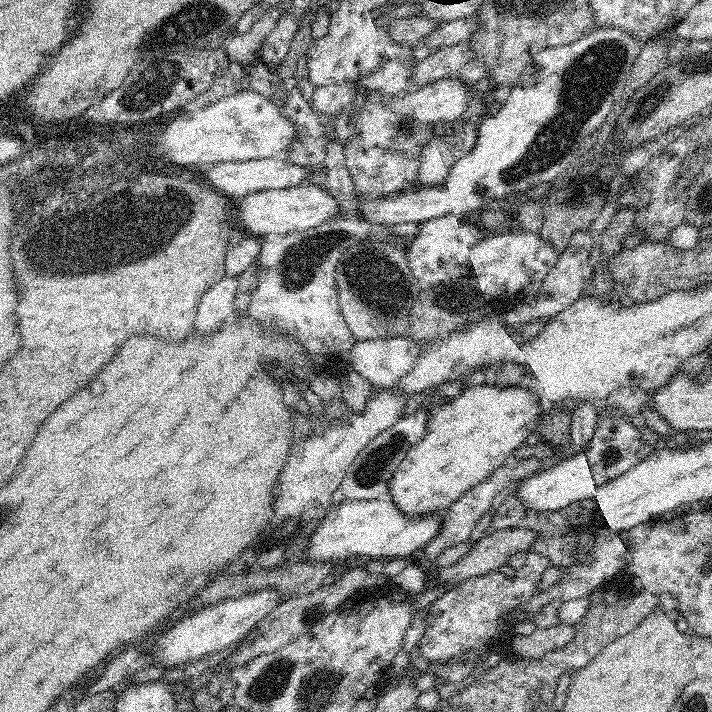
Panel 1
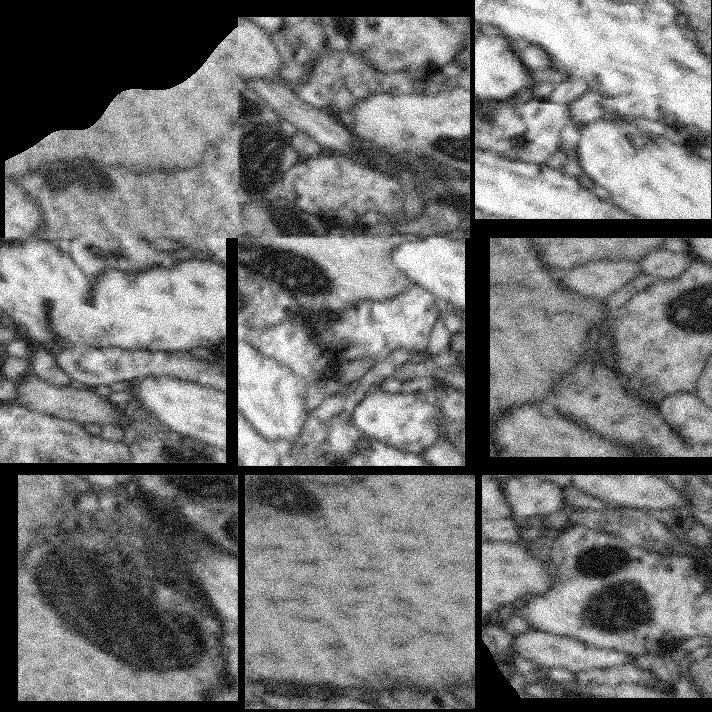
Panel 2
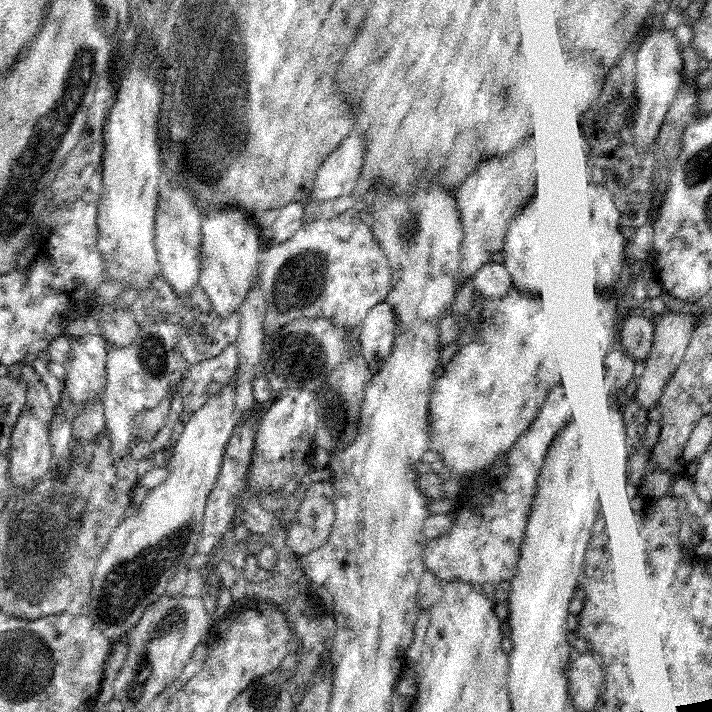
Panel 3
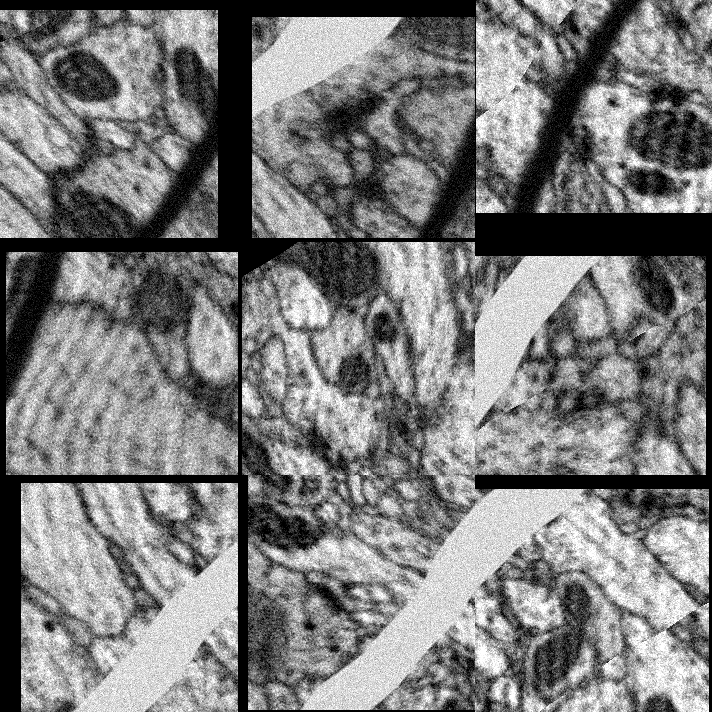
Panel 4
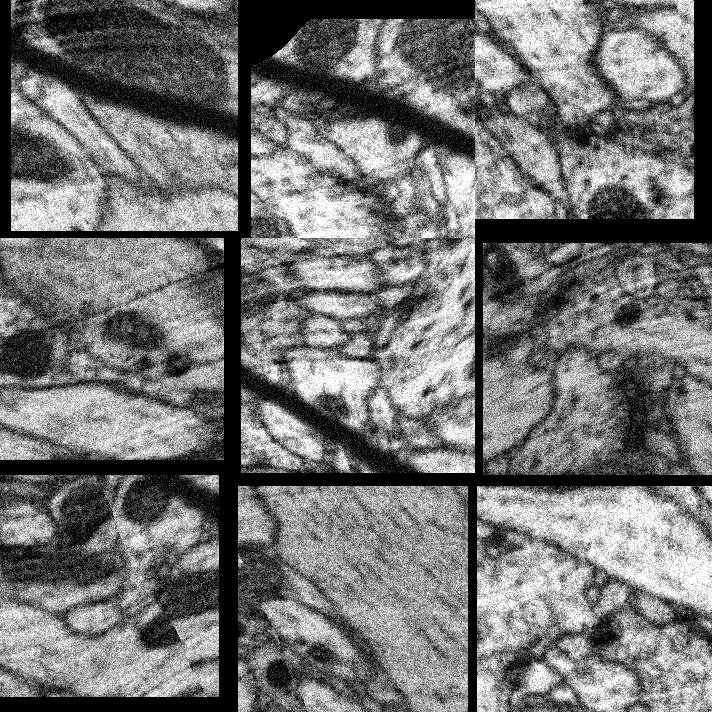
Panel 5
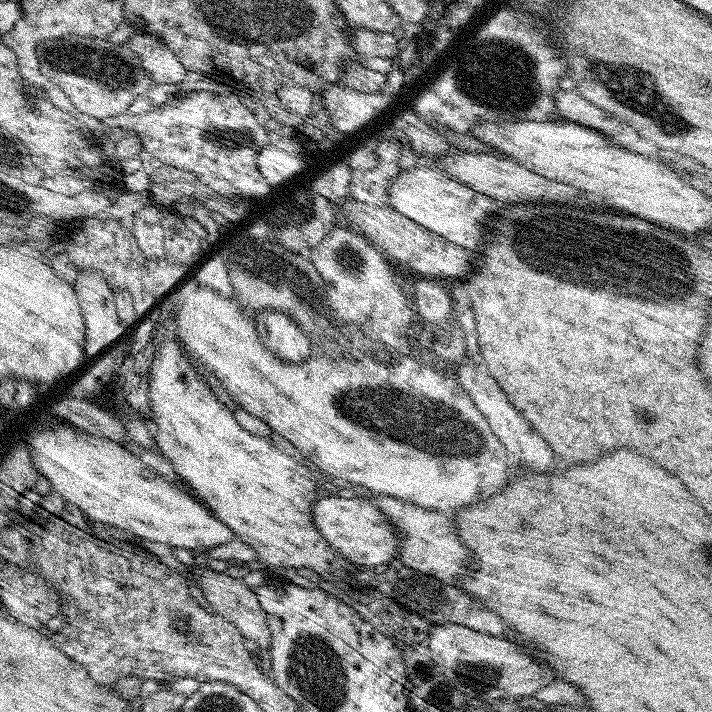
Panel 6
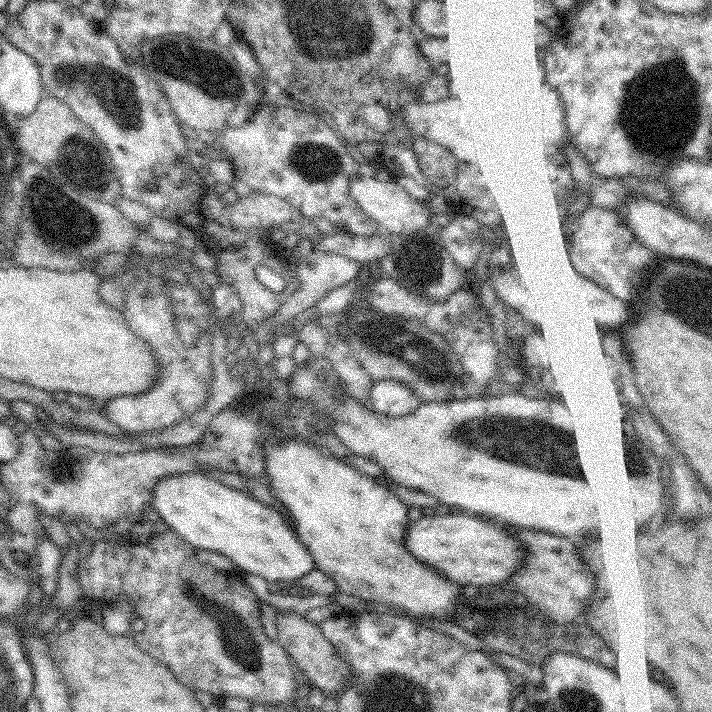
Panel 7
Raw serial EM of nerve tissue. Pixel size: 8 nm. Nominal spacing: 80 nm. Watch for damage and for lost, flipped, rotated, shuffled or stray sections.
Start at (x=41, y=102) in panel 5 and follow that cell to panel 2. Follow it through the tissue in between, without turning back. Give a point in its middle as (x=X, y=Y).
(x=600, y=279)

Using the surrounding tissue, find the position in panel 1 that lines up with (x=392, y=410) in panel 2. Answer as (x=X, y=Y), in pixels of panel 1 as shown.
(x=329, y=52)

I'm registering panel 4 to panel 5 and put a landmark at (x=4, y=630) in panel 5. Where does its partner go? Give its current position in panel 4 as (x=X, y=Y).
(x=627, y=575)

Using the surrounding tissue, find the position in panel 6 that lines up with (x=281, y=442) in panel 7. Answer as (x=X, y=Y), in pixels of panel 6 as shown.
(x=181, y=396)

